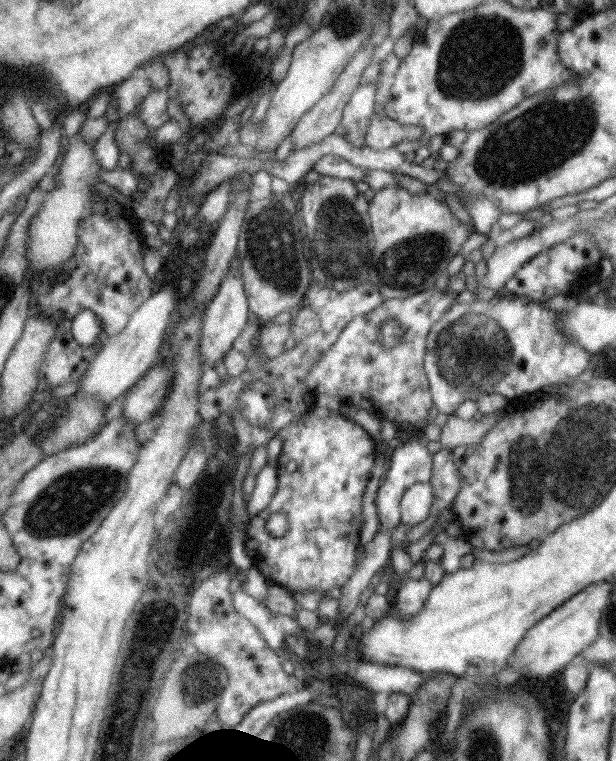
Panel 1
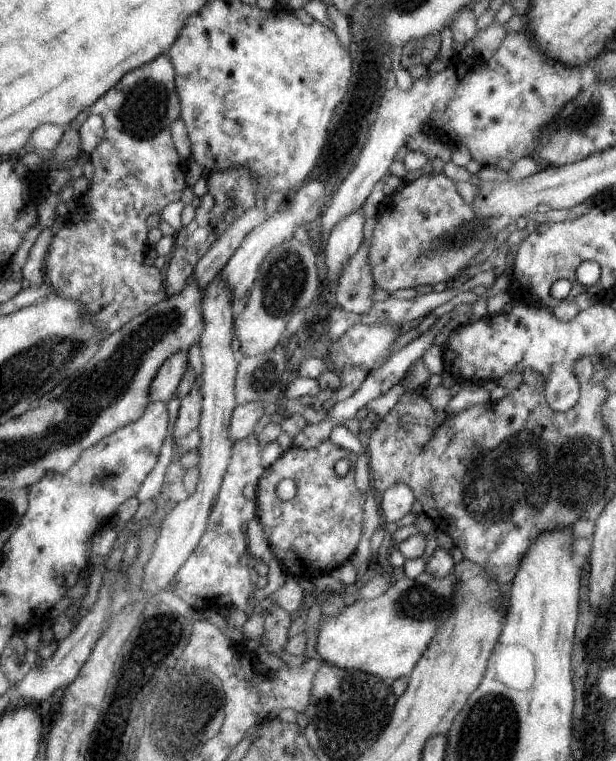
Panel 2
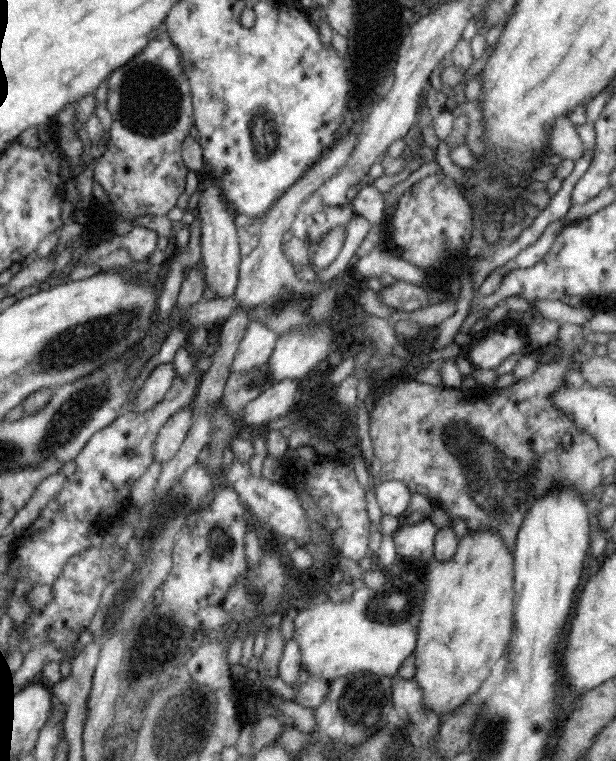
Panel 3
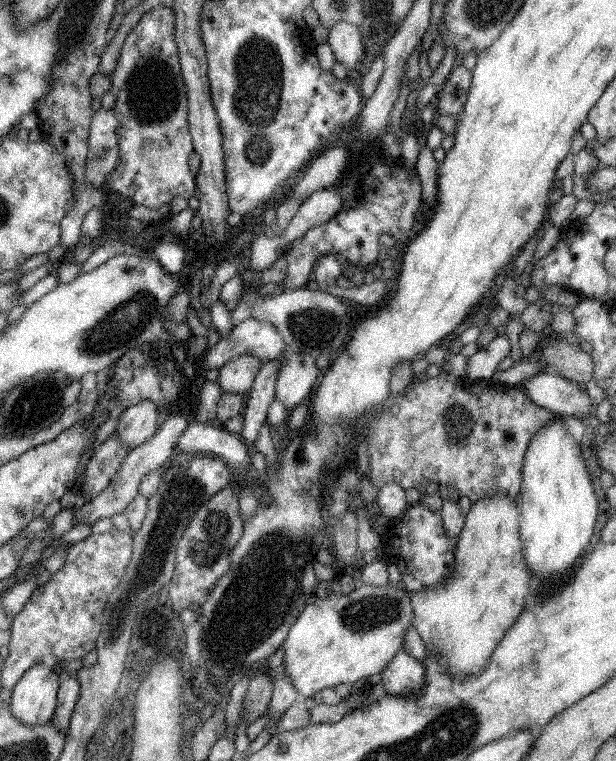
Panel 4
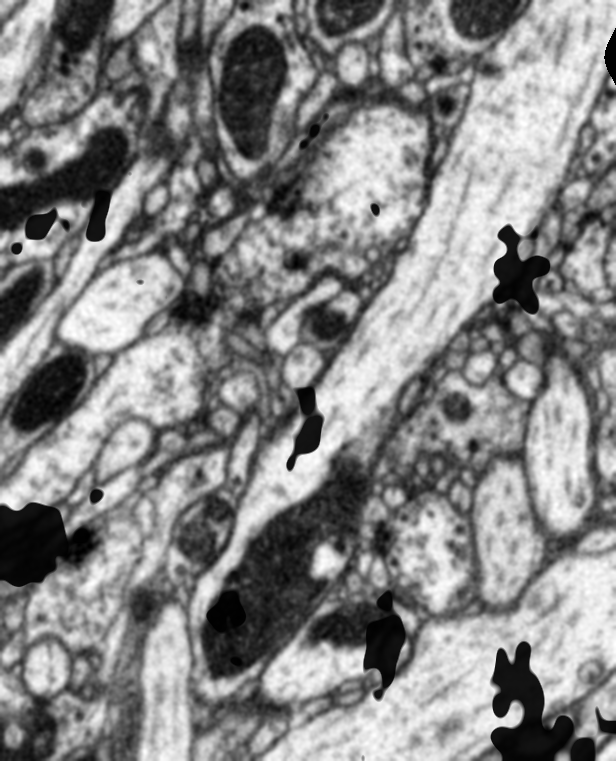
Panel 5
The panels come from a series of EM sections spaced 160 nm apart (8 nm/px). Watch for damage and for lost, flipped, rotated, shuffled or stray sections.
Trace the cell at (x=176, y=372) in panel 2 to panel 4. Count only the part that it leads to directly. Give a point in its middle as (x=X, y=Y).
(x=139, y=424)

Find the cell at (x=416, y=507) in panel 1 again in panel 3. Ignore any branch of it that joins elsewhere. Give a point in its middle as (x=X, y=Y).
(x=392, y=497)

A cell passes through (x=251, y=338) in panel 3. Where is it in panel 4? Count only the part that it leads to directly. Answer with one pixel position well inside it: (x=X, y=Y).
(x=238, y=377)

